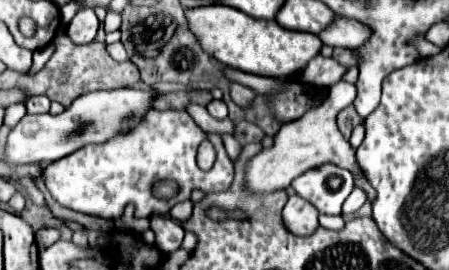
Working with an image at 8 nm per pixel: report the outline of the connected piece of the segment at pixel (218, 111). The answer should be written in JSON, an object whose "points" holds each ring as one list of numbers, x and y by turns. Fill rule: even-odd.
{"points":[[212,100,212,102,206,106,206,110,208,110,210,116,214,116,214,118,218,118,218,120,228,118,228,108,226,108,226,104,224,104,222,100]]}

